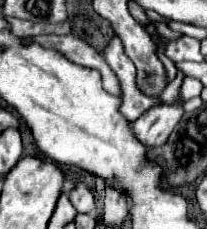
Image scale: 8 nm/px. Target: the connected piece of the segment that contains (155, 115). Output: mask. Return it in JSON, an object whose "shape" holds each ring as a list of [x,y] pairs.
{"shape":[[[162,104],[160,108],[152,108],[142,118],[138,118],[132,126],[132,134],[146,148],[158,148],[166,142],[182,114],[184,110],[180,108],[180,104],[178,106]]]}

